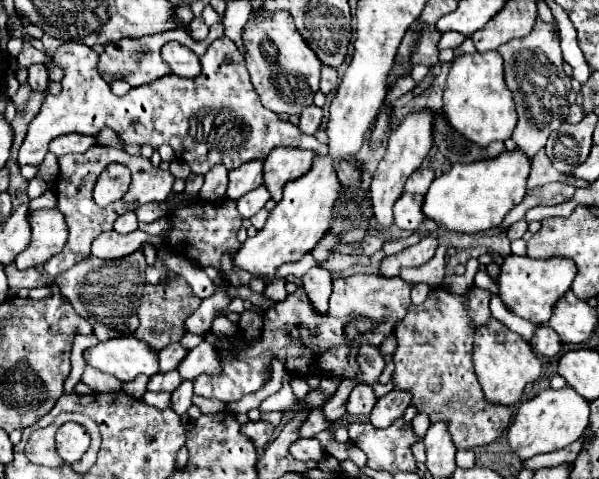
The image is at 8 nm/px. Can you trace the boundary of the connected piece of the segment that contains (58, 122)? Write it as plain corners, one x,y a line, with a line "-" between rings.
226,36
212,42
206,54
200,56
204,72
198,78
164,76
152,84
130,88
126,96
112,94
110,86
96,70
98,54
84,44
64,42
54,52
52,60
64,72
62,92
58,96
46,96
40,114
30,122
18,154
20,166
42,164
52,138
70,132
98,134
104,126
112,128
126,144
148,144
152,148
170,144
176,158
186,162
194,174
206,174
214,164
224,164
228,170
234,170
254,158
266,158
268,152
278,146
308,148
316,154
328,154
326,144
320,144
314,136
306,136
298,126
282,122
260,104
254,86
250,86
244,56

